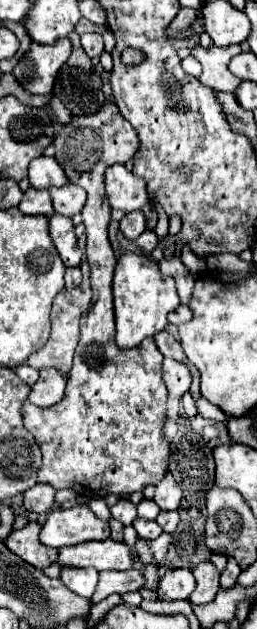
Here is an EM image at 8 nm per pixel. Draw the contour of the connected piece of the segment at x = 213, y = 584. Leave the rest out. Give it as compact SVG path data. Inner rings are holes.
M201 562L193 568L193 576L197 578L197 588L189 596L193 604L207 604L215 598L219 590L219 570L213 562Z

